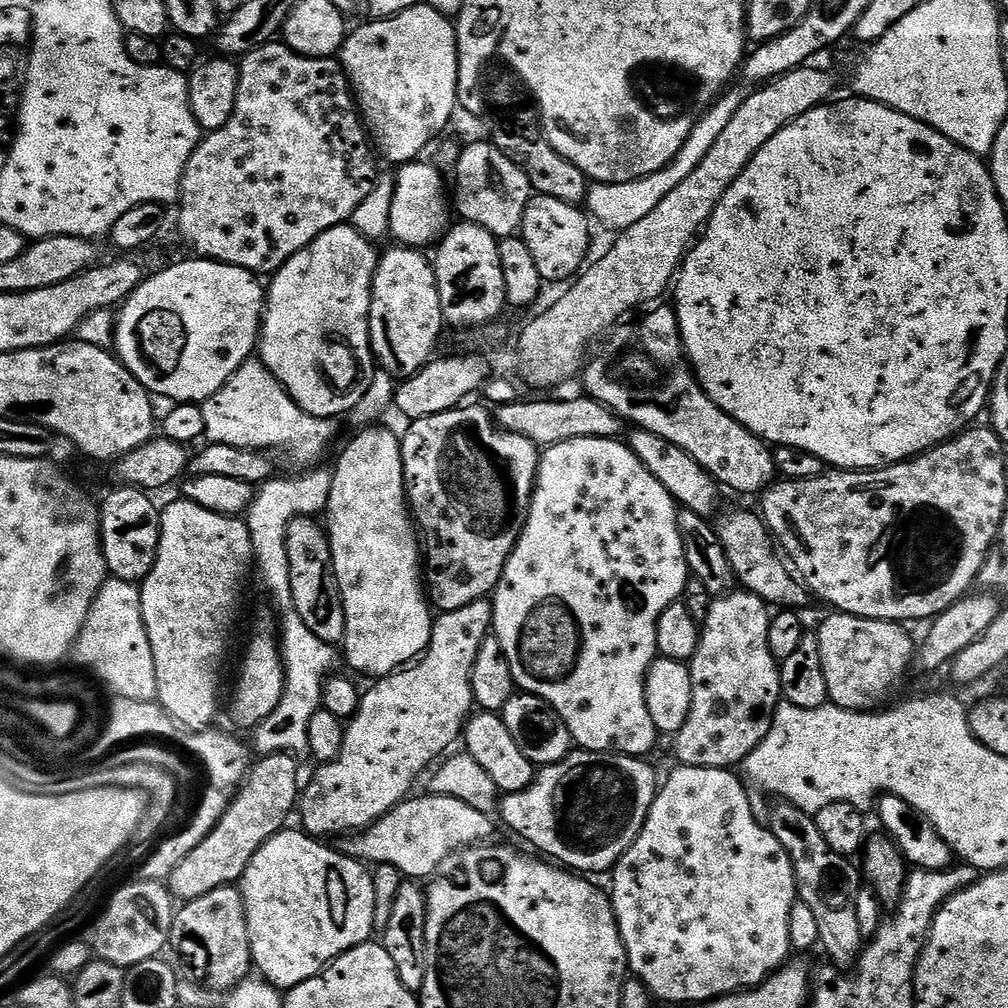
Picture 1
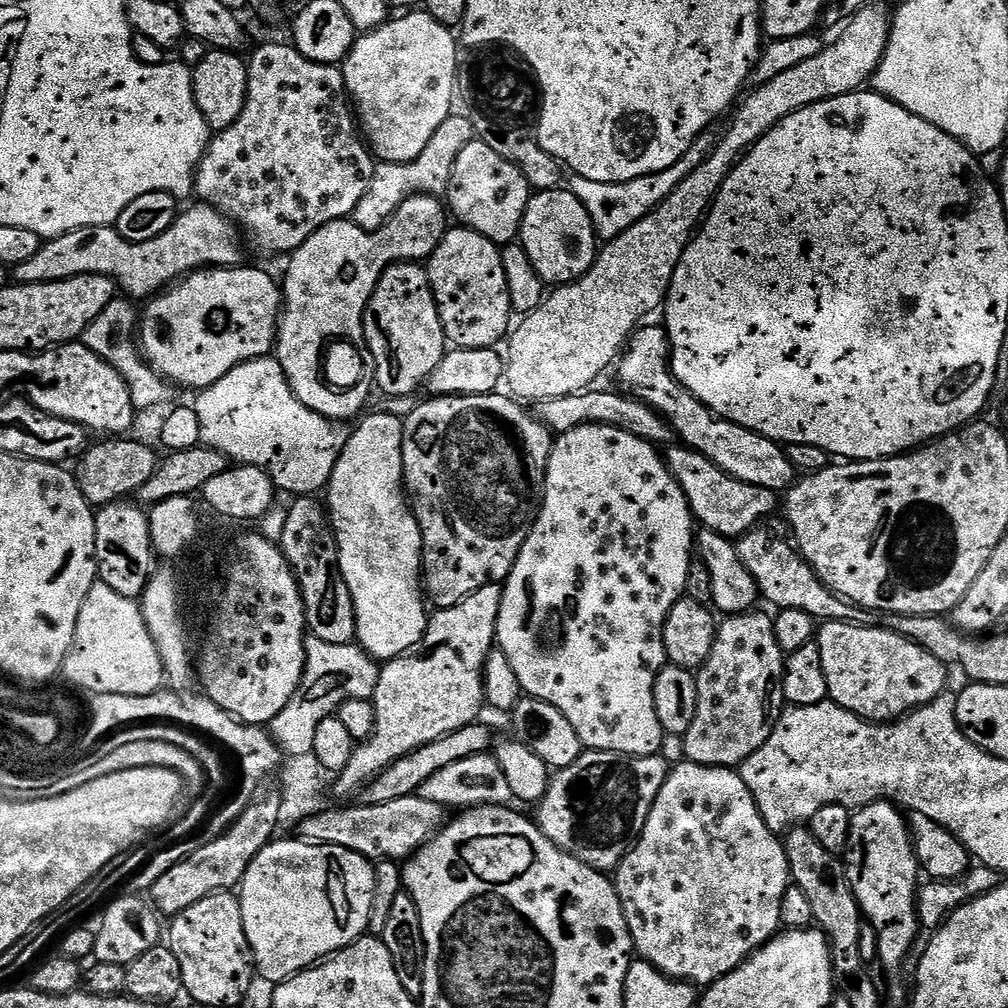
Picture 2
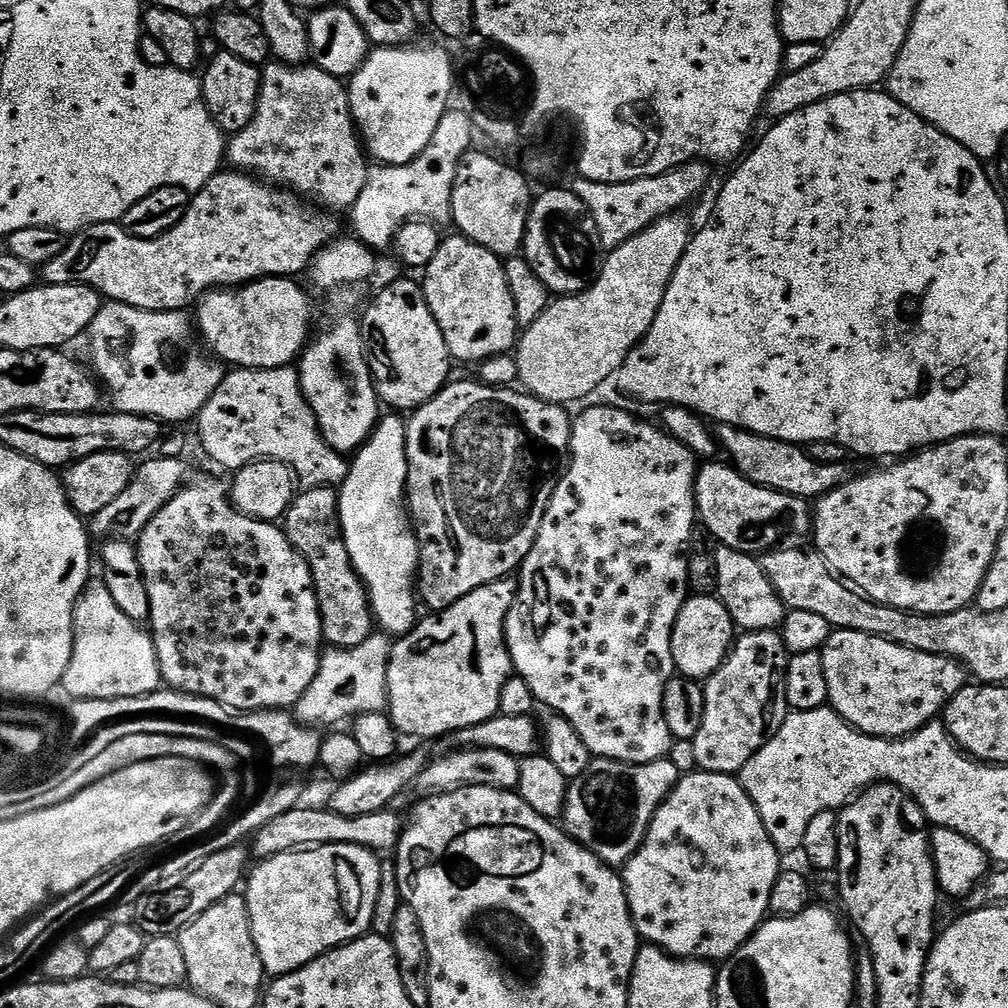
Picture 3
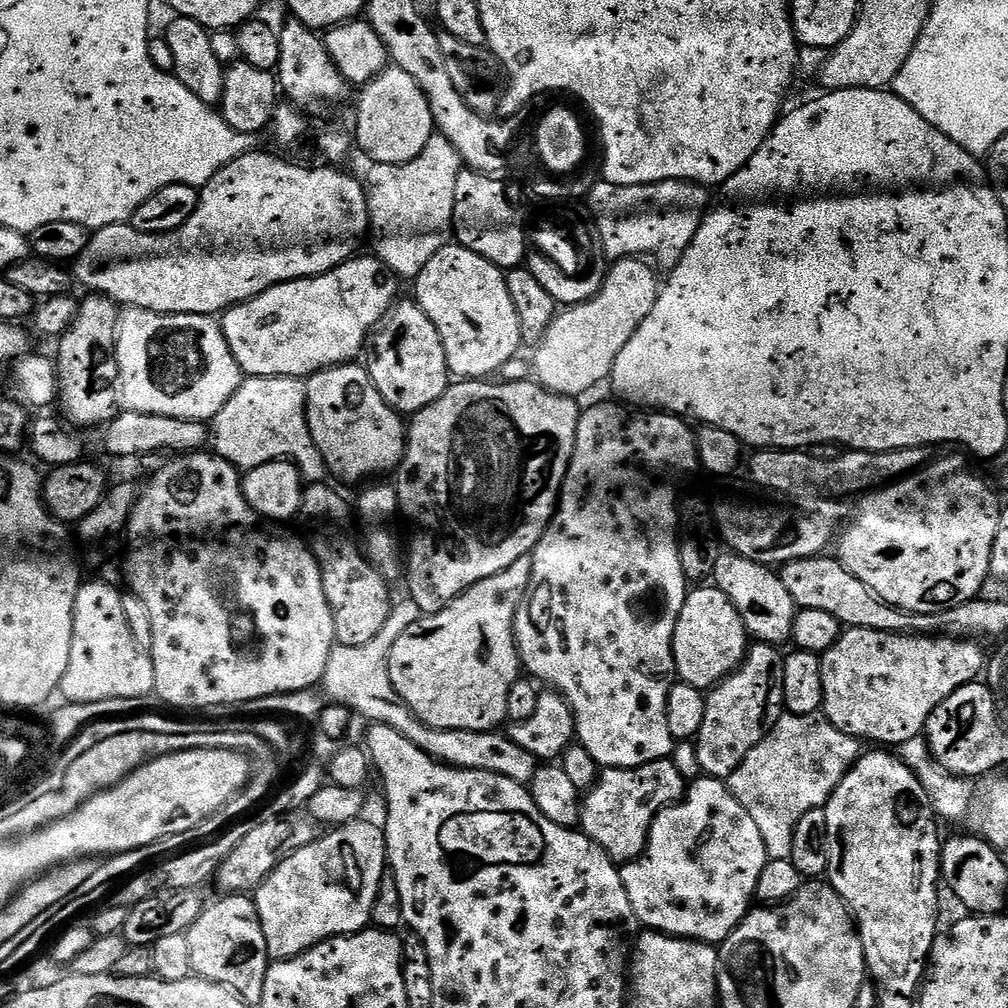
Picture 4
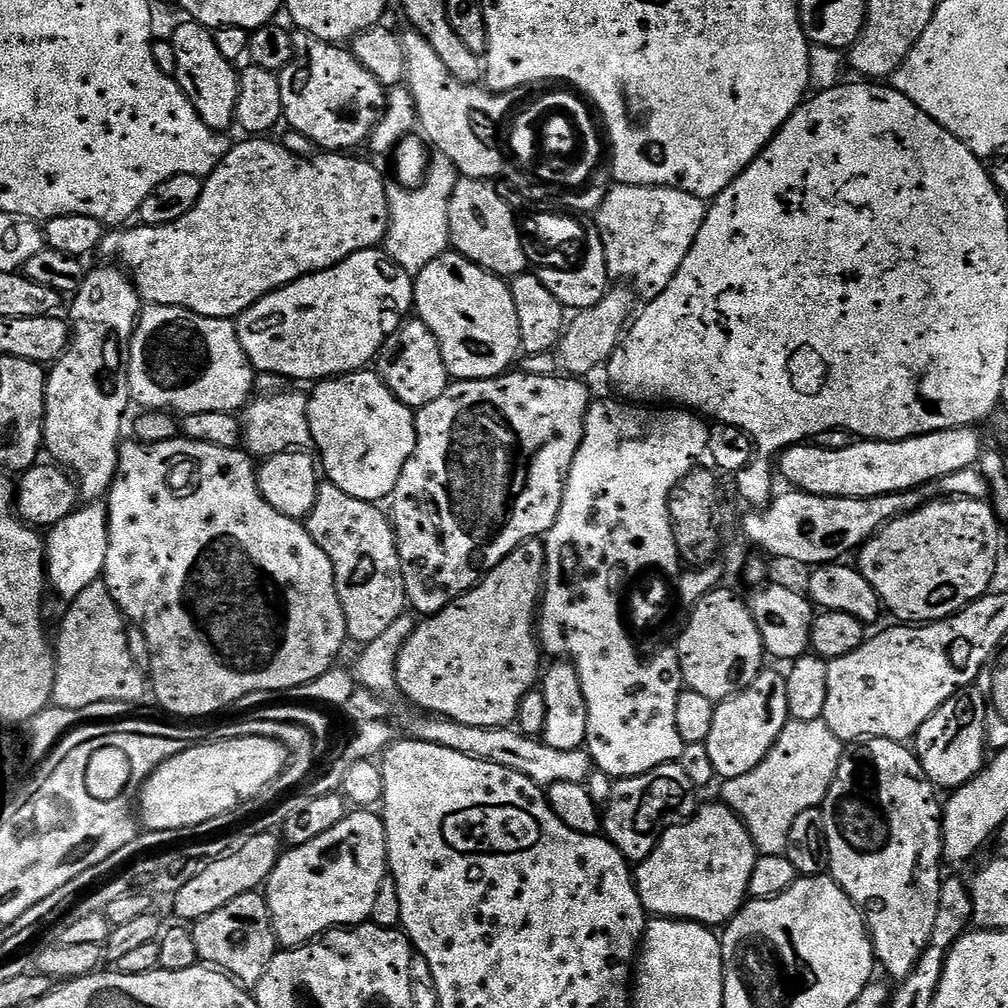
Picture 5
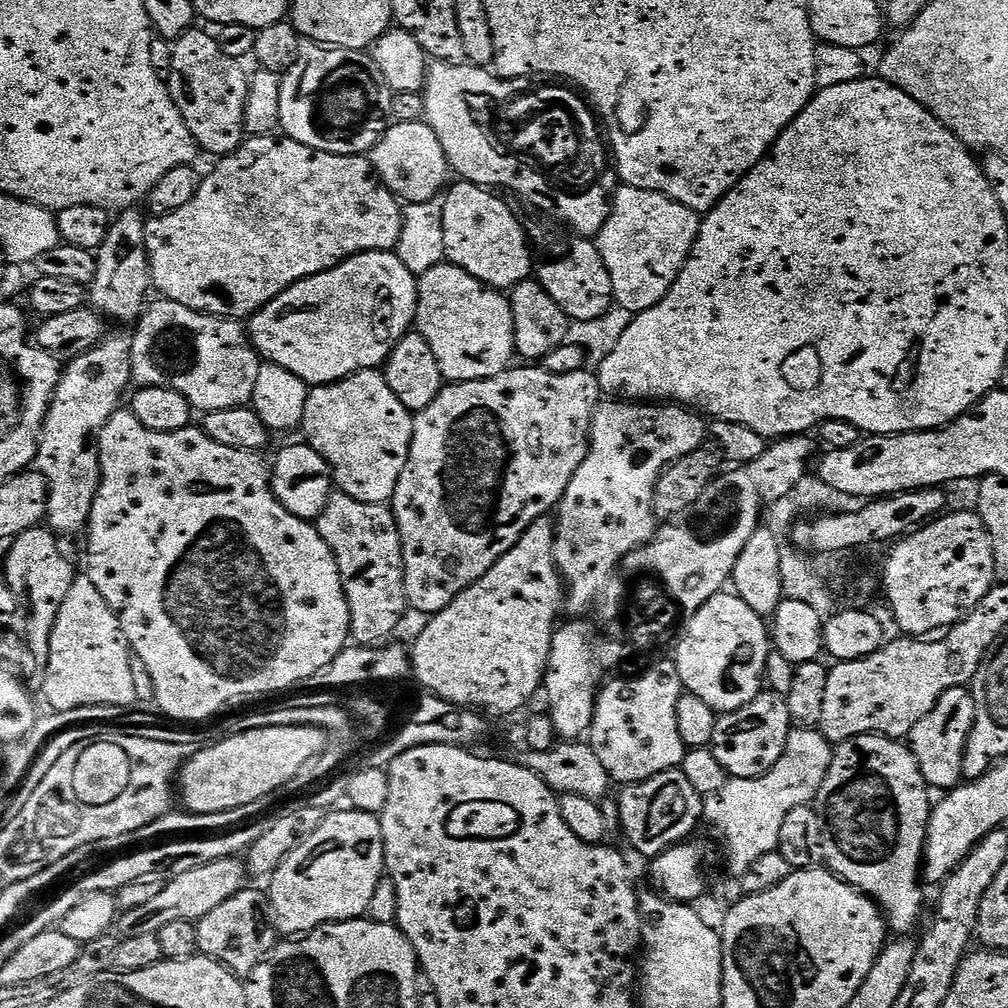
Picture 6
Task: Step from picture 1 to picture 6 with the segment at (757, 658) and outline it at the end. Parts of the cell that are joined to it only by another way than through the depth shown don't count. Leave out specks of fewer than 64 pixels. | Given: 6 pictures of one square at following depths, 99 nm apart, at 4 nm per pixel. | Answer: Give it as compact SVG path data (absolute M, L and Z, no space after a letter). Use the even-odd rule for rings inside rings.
M762 690L754 702L746 702L746 706L723 713L717 719L710 749L713 758L721 764L729 777L738 780L758 778L770 771L778 758L782 758L788 736L793 730L787 695Z

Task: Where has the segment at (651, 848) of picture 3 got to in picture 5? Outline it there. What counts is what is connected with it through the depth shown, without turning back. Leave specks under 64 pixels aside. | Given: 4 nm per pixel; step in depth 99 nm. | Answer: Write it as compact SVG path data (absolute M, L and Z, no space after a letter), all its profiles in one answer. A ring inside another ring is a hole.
M723 802L697 807L696 813L682 824L675 824L660 836L659 842L646 859L634 868L636 889L645 913L653 917L671 917L673 920L689 920L707 926L727 925L736 917L749 899L750 873L757 858L756 844L748 828L739 816Z

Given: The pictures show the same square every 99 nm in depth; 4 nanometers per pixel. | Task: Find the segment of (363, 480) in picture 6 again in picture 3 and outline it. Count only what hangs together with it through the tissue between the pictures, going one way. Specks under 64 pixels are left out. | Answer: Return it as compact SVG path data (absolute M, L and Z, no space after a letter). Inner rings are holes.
M344 316L318 336L298 360L301 390L316 415L317 426L326 443L338 453L352 454L367 442L382 415L360 325L355 319Z

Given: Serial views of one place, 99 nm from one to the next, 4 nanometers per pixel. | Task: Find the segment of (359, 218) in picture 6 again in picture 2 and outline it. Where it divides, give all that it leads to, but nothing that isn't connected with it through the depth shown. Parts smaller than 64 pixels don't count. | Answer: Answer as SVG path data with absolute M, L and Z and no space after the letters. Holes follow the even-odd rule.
M196 202L193 208L185 212L183 209L177 215L170 230L150 242L130 242L112 226L53 236L41 243L34 258L15 265L14 280L18 284L45 284L71 276L98 274L115 282L125 297L152 298L197 270L237 267L241 263L240 240L242 244L241 229L233 221L212 205Z

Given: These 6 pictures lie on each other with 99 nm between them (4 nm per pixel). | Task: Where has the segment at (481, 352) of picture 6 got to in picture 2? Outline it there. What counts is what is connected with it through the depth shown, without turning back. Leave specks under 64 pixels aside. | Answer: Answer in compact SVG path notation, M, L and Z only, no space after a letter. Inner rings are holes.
M463 226L449 227L434 254L428 257L426 267L449 345L491 348L509 335L514 313L506 286L506 270L502 270L500 248L493 240Z

